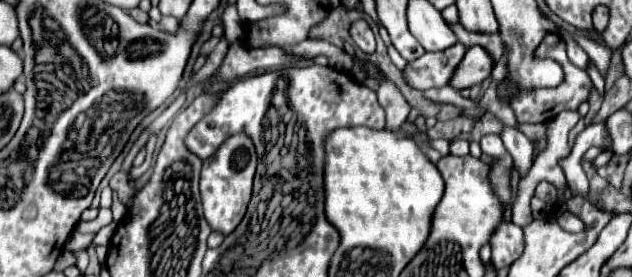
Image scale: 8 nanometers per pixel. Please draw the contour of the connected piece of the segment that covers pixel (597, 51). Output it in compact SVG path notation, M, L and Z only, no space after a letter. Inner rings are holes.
M574 35L574 38L594 62L603 78L605 78L611 59L611 49L605 48L593 40L589 40L590 38L587 37Z

